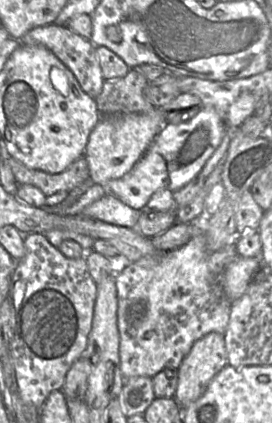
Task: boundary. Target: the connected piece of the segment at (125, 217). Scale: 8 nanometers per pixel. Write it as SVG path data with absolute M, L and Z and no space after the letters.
M107 192L99 200L87 206L80 214L112 225L136 228L141 210L128 206L118 197Z

